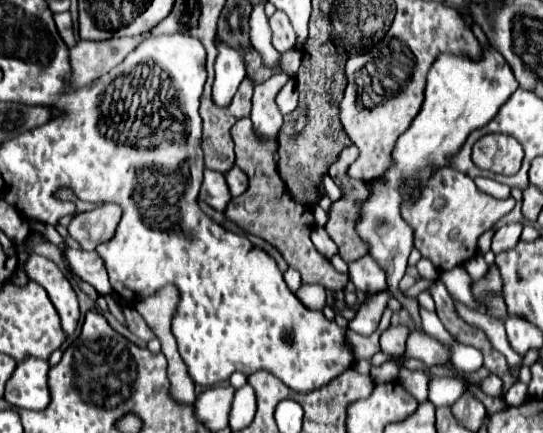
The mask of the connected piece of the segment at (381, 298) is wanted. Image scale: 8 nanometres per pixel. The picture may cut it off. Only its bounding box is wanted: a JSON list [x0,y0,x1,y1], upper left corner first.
[348,291,388,335]

